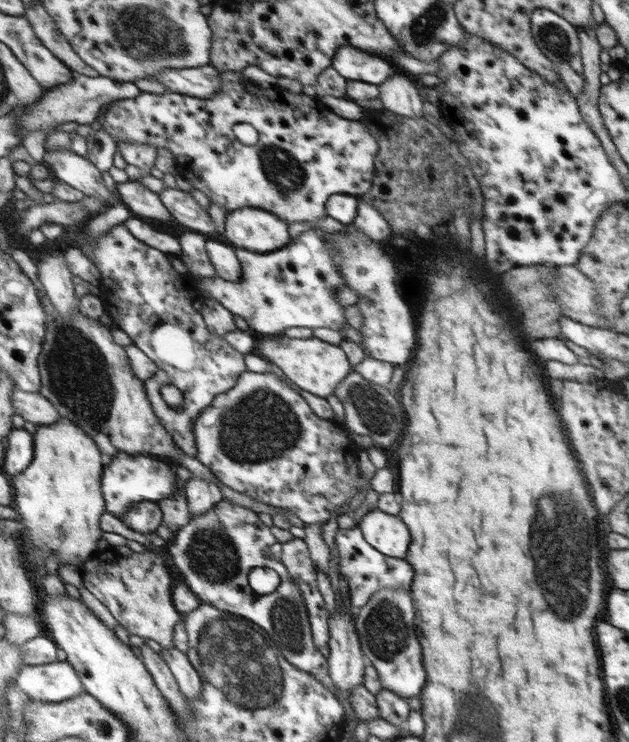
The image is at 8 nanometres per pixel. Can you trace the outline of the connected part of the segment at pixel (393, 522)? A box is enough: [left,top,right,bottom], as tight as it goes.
[357,510,410,559]

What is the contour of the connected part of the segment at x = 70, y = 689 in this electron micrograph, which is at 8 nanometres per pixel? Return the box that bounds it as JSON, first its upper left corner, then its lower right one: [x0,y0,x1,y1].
[16,660,86,703]

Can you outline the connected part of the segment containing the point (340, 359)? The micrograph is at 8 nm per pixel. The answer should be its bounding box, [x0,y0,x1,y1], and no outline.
[258,338,350,398]

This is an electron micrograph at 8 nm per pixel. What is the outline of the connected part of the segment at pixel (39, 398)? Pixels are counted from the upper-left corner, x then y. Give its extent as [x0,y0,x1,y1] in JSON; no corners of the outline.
[14,388,63,425]

